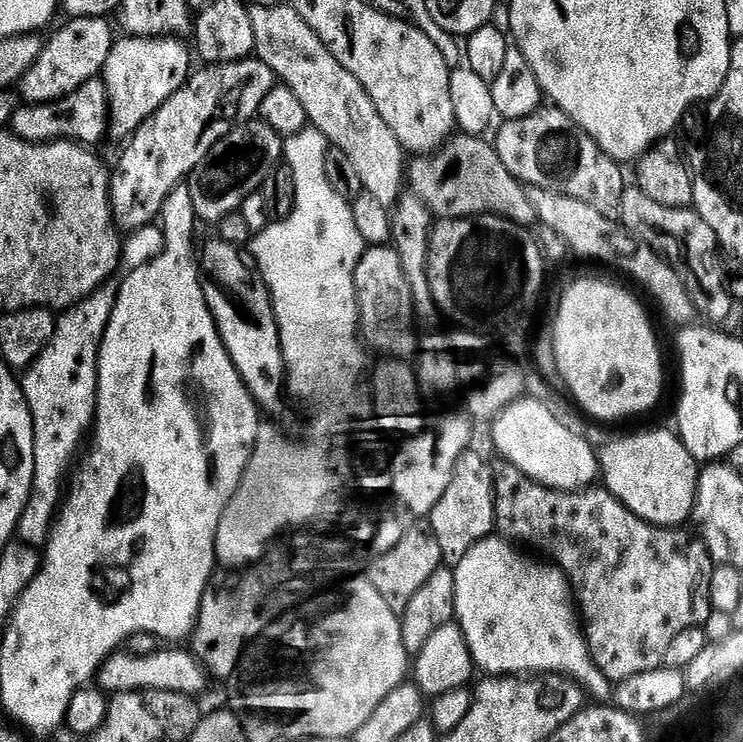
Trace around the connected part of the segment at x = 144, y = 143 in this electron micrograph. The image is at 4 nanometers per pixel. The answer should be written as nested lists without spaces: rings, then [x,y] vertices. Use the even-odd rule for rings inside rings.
[[[255,58],[201,69],[201,72],[200,69],[193,71],[182,90],[142,122],[131,140],[123,145],[124,153],[116,168],[114,164],[111,169],[108,193],[112,219],[125,233],[155,225],[166,198],[170,198],[170,190],[187,181],[202,158],[206,158],[218,141],[241,123],[242,117],[245,121],[257,119],[262,98],[266,98],[278,83],[274,70]]]

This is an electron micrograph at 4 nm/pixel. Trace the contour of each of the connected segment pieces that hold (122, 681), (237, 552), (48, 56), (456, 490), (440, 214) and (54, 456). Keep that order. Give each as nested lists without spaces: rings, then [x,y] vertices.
[[[172,646],[169,652],[157,650],[148,656],[129,656],[126,651],[120,650],[108,657],[100,667],[98,684],[105,693],[139,692],[150,690],[174,690],[174,694],[186,694],[199,697],[210,685],[210,677],[204,667],[197,662],[191,651],[180,646]]]
[[[311,126],[284,140],[283,159],[294,174],[296,205],[285,220],[269,223],[250,241],[255,271],[264,279],[272,295],[284,355],[287,391],[291,395],[293,392],[304,403],[312,421],[308,424],[304,440],[300,441],[287,440],[274,425],[268,424],[272,422],[261,423],[248,469],[244,471],[244,481],[218,522],[216,558],[228,570],[239,570],[261,560],[266,549],[275,541],[272,539],[287,528],[308,530],[311,524],[320,524],[331,516],[341,515],[344,487],[350,484],[348,431],[359,416],[369,415],[370,412],[369,353],[358,335],[360,311],[356,305],[354,286],[356,267],[366,245],[362,234],[358,234],[358,226],[354,226],[351,203],[338,195],[330,182],[326,182],[324,163],[329,147],[323,134]]]
[[[77,16],[67,21],[61,32],[47,37],[42,54],[22,74],[18,85],[18,96],[24,104],[49,104],[55,100],[74,94],[86,82],[97,79],[106,66],[106,58],[110,58],[110,50],[114,43],[112,28],[103,16],[82,18]]]
[[[469,450],[458,458],[454,466],[454,478],[446,486],[446,494],[434,506],[430,517],[430,527],[434,538],[438,538],[438,547],[442,549],[444,564],[455,566],[470,554],[470,550],[487,536],[493,535],[496,526],[494,510],[494,486],[492,485],[493,465],[484,461],[484,456],[477,450]]]
[[[463,134],[453,135],[452,139],[445,143],[444,147],[431,154],[420,154],[416,160],[407,165],[407,187],[422,202],[426,202],[433,217],[440,220],[462,220],[466,216],[505,216],[521,226],[532,226],[537,223],[534,202],[530,202],[528,188],[502,166],[502,158],[498,158],[495,147],[487,144],[487,139],[478,136],[466,136]]]
[[[109,282],[103,285],[101,288],[96,289],[86,299],[77,303],[70,309],[65,309],[61,316],[57,319],[55,334],[52,337],[50,343],[43,350],[43,354],[40,355],[29,367],[25,369],[23,376],[21,377],[21,388],[24,392],[24,397],[27,400],[27,404],[30,406],[32,421],[34,422],[34,482],[30,492],[30,498],[27,499],[26,506],[23,507],[22,516],[19,519],[19,526],[17,528],[17,537],[19,541],[27,546],[31,546],[34,549],[41,549],[48,542],[48,536],[51,532],[53,523],[55,521],[55,515],[62,502],[64,494],[64,485],[66,482],[66,476],[64,480],[64,472],[68,466],[68,460],[73,456],[80,438],[87,433],[87,430],[93,425],[95,411],[96,411],[96,390],[97,390],[97,358],[100,356],[101,340],[104,337],[106,326],[109,324],[110,314],[113,312],[113,307],[116,305],[116,293],[118,291],[115,283]]]

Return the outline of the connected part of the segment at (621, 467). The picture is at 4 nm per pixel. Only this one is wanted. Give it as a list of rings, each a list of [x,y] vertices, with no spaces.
[[[675,431],[636,432],[610,441],[599,449],[598,455],[603,487],[638,514],[638,518],[661,528],[675,528],[691,517],[700,468]]]

